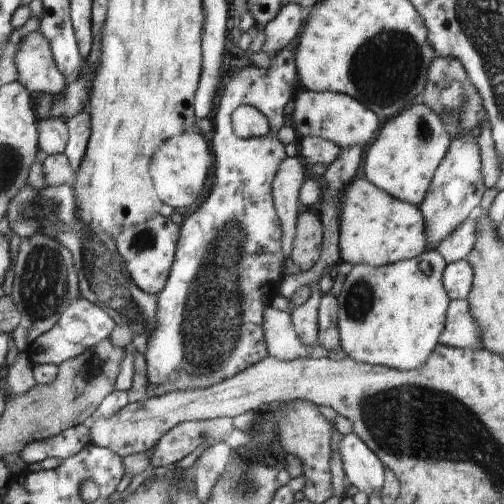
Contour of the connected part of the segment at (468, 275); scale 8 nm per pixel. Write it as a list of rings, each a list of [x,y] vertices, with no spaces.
[[[466,259],[448,264],[443,283],[451,300],[468,299],[474,284],[474,267]]]

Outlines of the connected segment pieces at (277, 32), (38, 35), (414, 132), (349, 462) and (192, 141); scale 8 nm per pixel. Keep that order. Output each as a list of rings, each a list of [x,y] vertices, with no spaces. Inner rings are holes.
[[[296,2],[282,6],[275,20],[261,28],[265,35],[261,51],[272,59],[278,52],[284,50],[285,46],[295,40],[306,23],[306,12],[307,10]]]
[[[40,30],[22,40],[16,56],[20,70],[20,84],[29,91],[48,94],[64,94],[68,82],[60,70],[48,37]]]
[[[423,102],[416,103],[384,124],[364,157],[364,178],[397,199],[421,206],[451,141],[442,118]]]
[[[356,433],[342,435],[338,442],[338,456],[355,492],[381,495],[387,468]]]
[[[198,129],[188,131],[182,136],[177,136],[164,142],[152,163],[151,173],[155,178],[156,190],[165,204],[178,208],[192,208],[210,176],[210,168],[214,164],[212,150],[204,138],[204,134]]]

